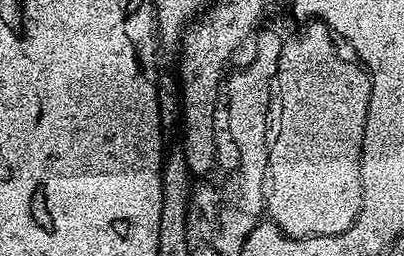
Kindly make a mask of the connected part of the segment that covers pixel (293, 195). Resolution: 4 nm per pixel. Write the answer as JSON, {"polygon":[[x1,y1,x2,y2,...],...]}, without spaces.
{"polygon":[[311,19,306,22,303,30,296,32,291,38,289,48,283,53,283,62,280,65,279,89,277,90,277,102,283,107,282,132,279,135,278,144,271,159,271,211,275,214,276,227,286,237,336,237,341,235,357,219,361,199,363,198,363,131,365,123,369,120,371,105,371,74,358,60,350,56,342,57,336,38,331,28,324,21]]}

